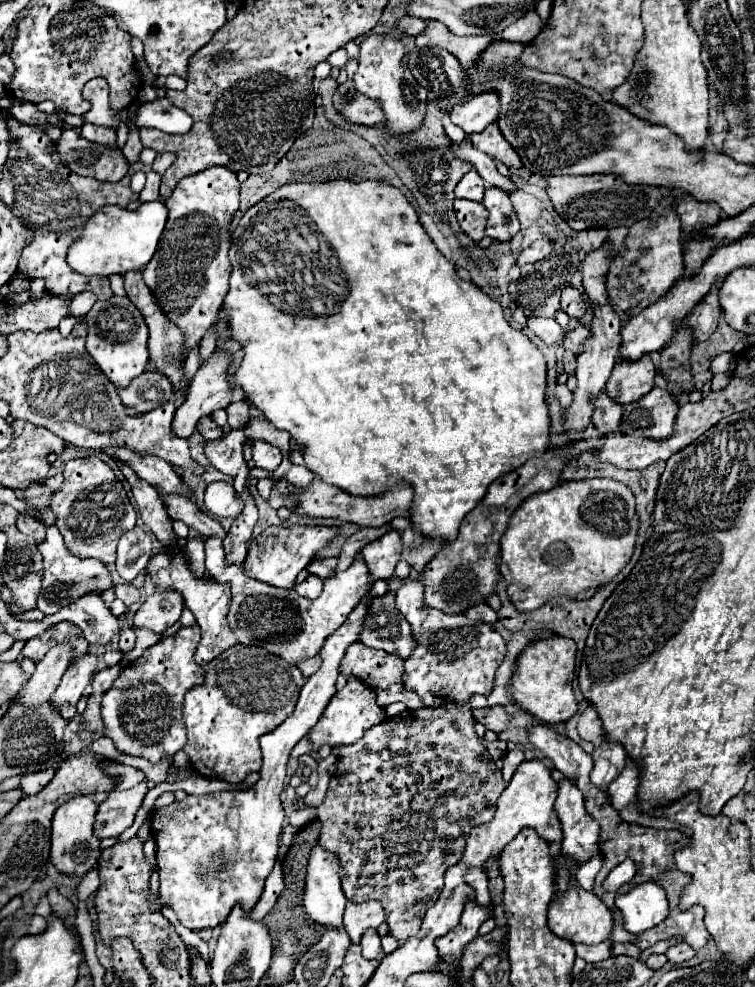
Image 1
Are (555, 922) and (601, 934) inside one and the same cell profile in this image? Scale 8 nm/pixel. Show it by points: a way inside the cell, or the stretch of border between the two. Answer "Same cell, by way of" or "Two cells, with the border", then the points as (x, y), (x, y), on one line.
Same cell, by way of (559, 916), (584, 932)

